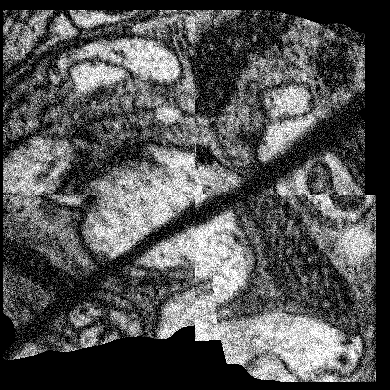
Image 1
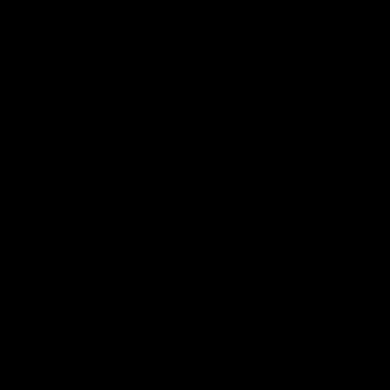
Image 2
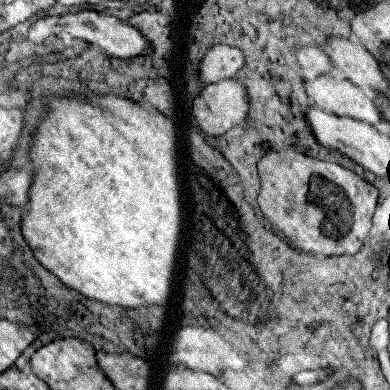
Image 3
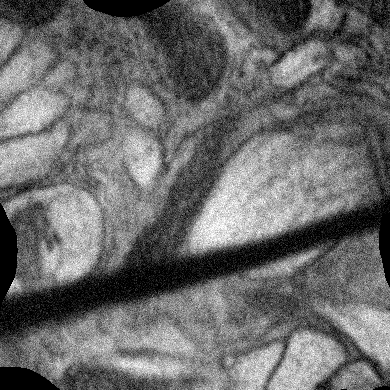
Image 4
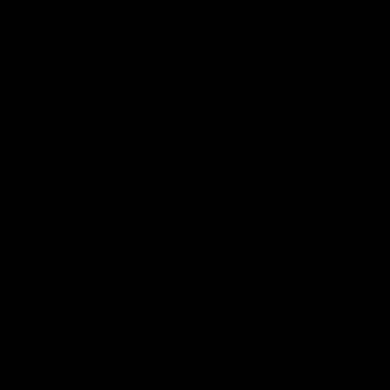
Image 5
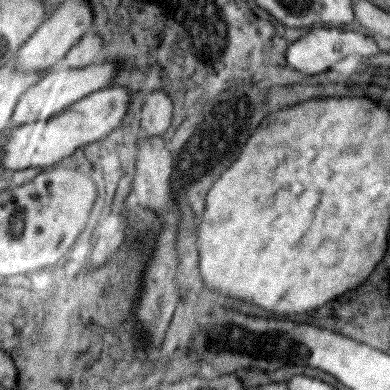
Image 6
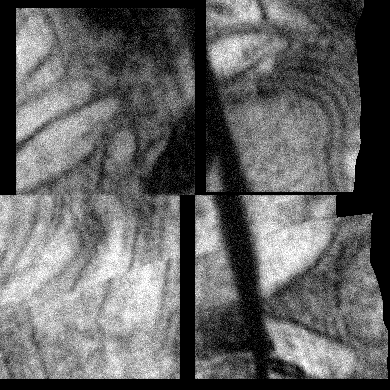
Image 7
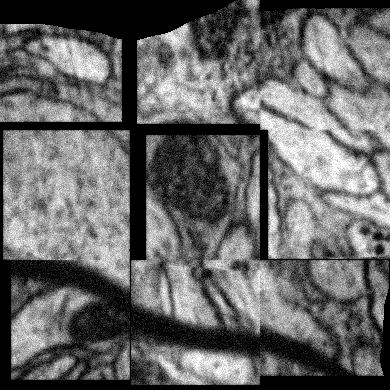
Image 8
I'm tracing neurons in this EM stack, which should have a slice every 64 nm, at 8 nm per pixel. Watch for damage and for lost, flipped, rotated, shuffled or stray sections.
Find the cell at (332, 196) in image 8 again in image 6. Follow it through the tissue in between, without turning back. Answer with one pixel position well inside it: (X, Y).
(2, 180)

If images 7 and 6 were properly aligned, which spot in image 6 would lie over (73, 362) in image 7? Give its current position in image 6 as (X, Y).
(95, 356)

